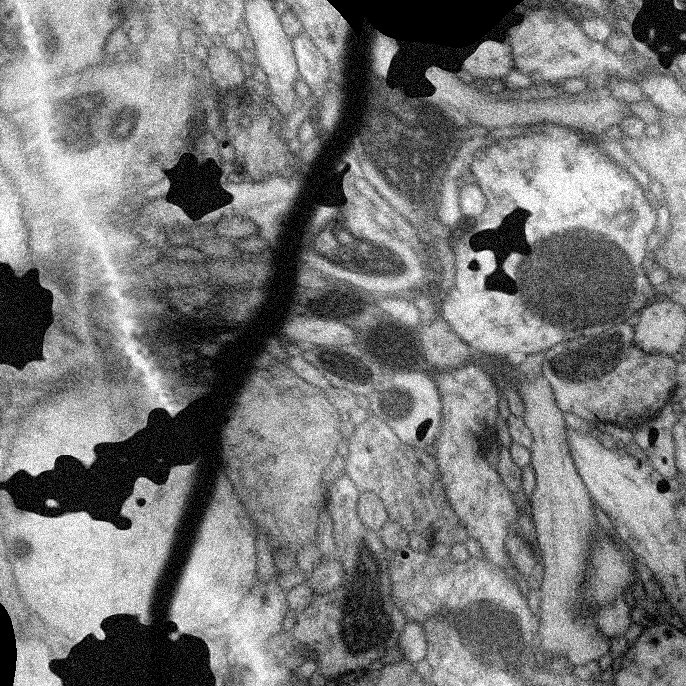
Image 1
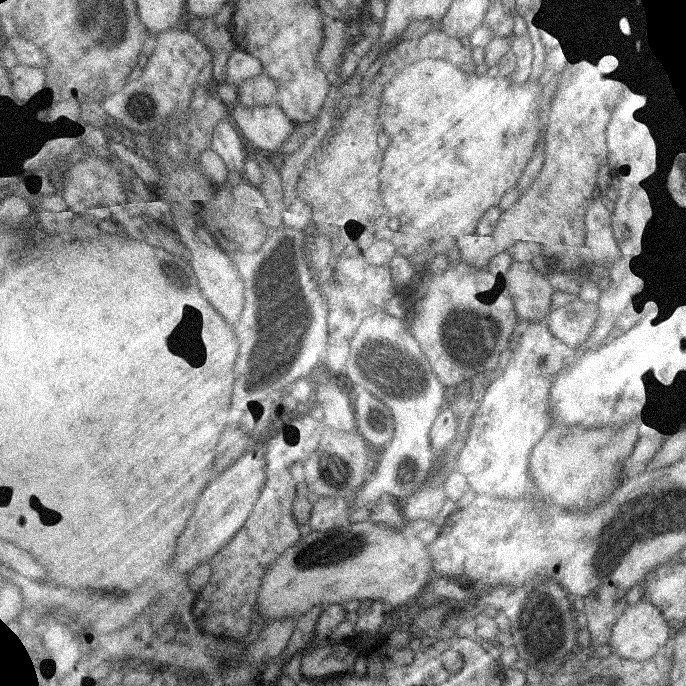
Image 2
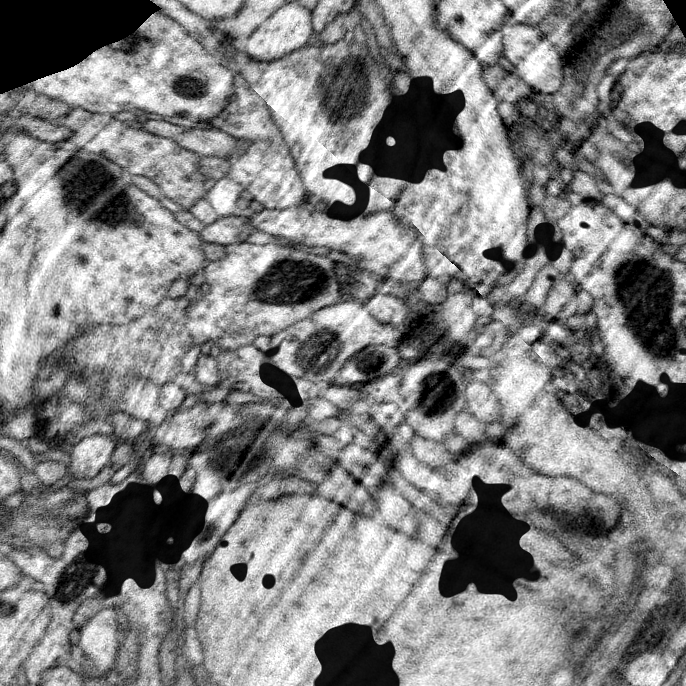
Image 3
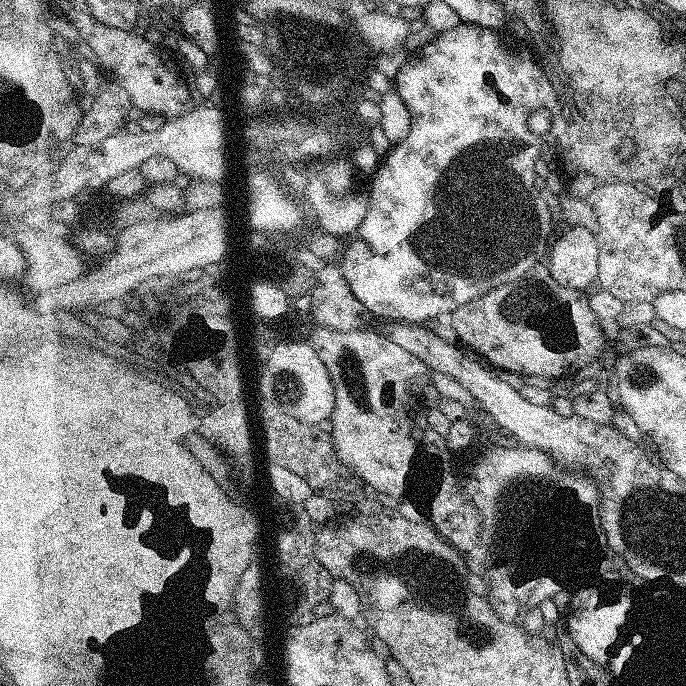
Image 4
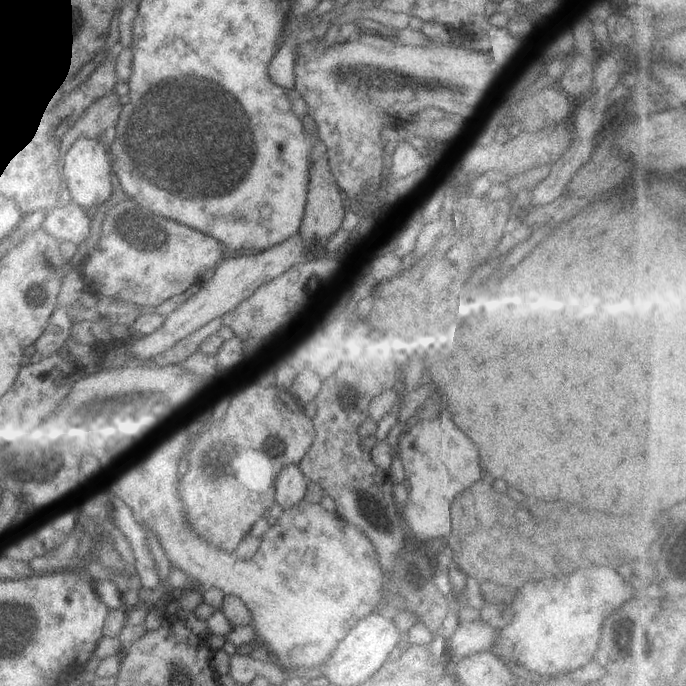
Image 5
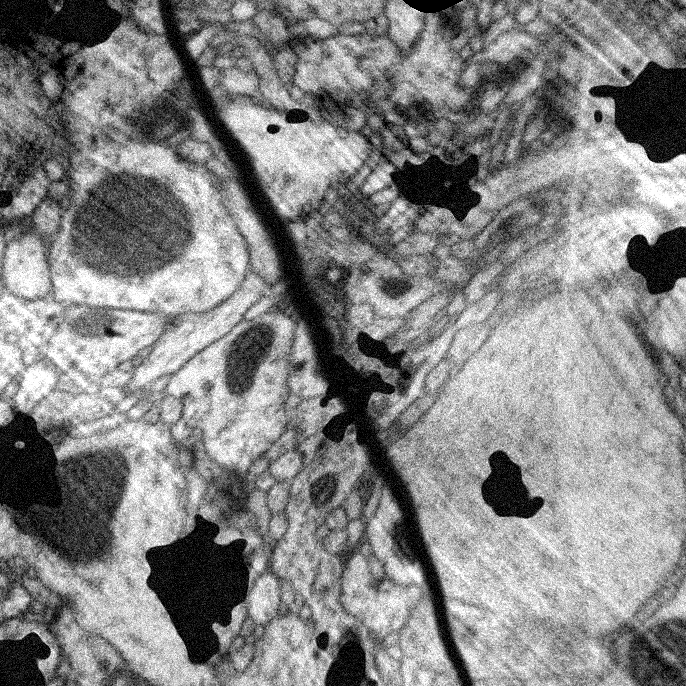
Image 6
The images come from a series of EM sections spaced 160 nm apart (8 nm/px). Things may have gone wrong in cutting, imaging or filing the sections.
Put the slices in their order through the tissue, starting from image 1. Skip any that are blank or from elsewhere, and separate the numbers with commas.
1, 4, 5, 6, 3, 2

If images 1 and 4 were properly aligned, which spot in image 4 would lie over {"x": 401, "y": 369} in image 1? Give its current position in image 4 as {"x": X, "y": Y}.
{"x": 292, "y": 350}

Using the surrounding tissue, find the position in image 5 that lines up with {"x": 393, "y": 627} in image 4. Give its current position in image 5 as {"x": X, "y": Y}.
{"x": 246, "y": 507}

